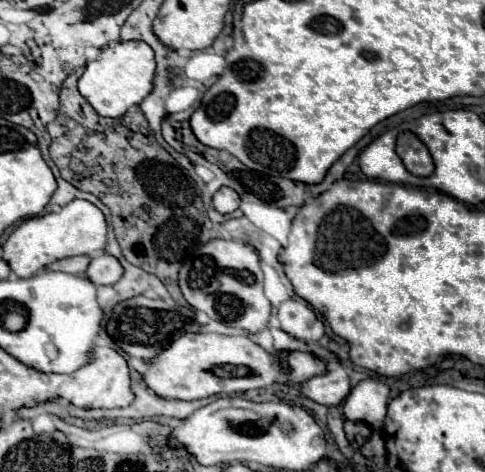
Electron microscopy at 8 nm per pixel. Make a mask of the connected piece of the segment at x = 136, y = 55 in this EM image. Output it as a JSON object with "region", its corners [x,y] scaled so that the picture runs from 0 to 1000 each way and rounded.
{"region":[[[249,87],[237,100],[212,104],[204,125],[179,133],[175,155],[163,163],[163,197],[184,214],[200,244],[249,248],[270,222],[287,222],[311,197],[315,159],[315,104],[295,87]]]}

